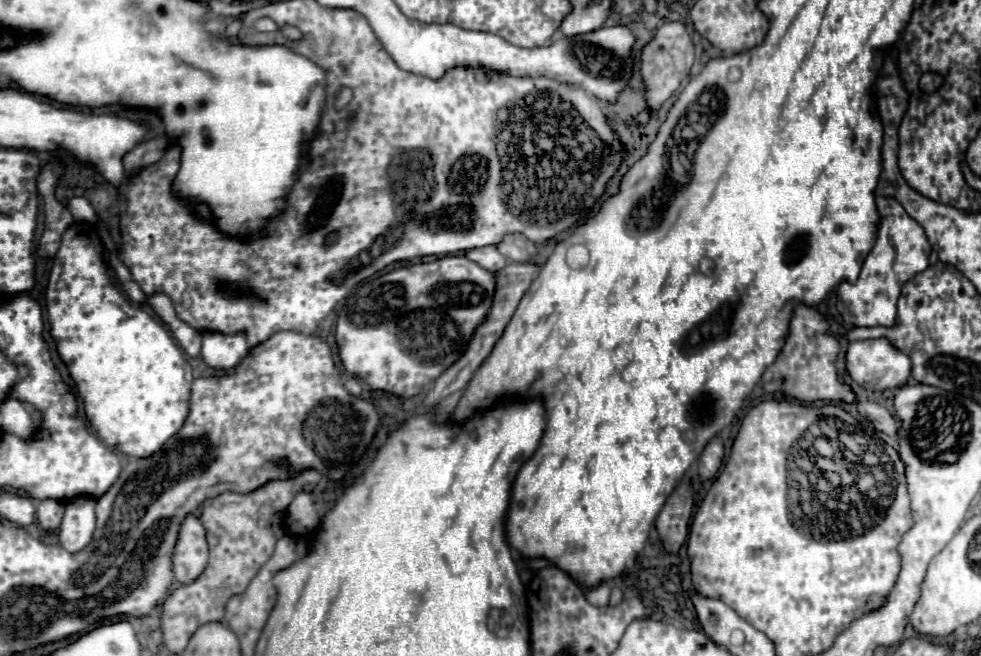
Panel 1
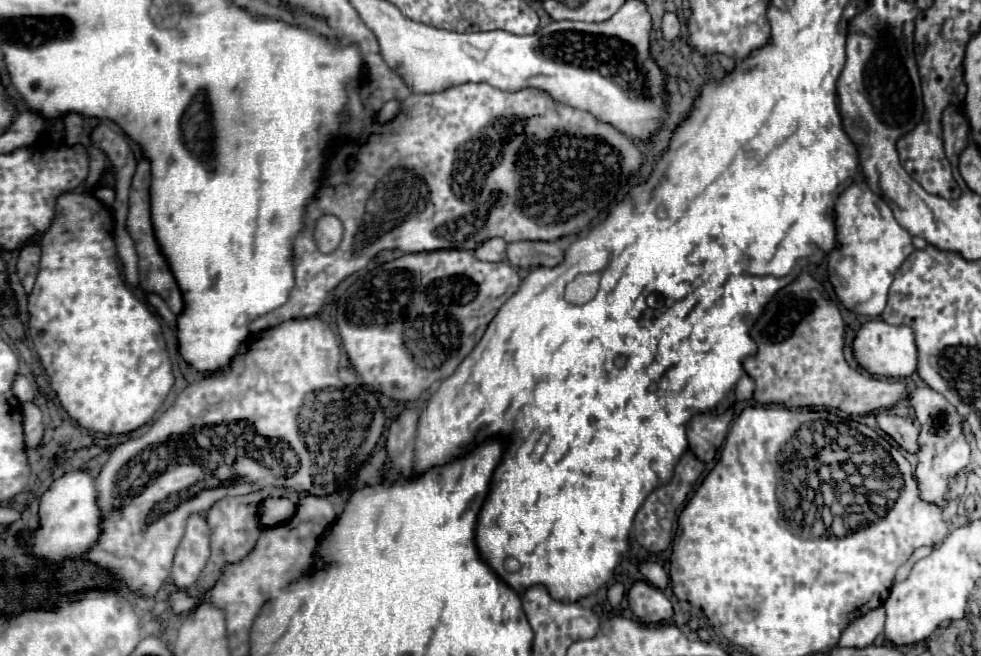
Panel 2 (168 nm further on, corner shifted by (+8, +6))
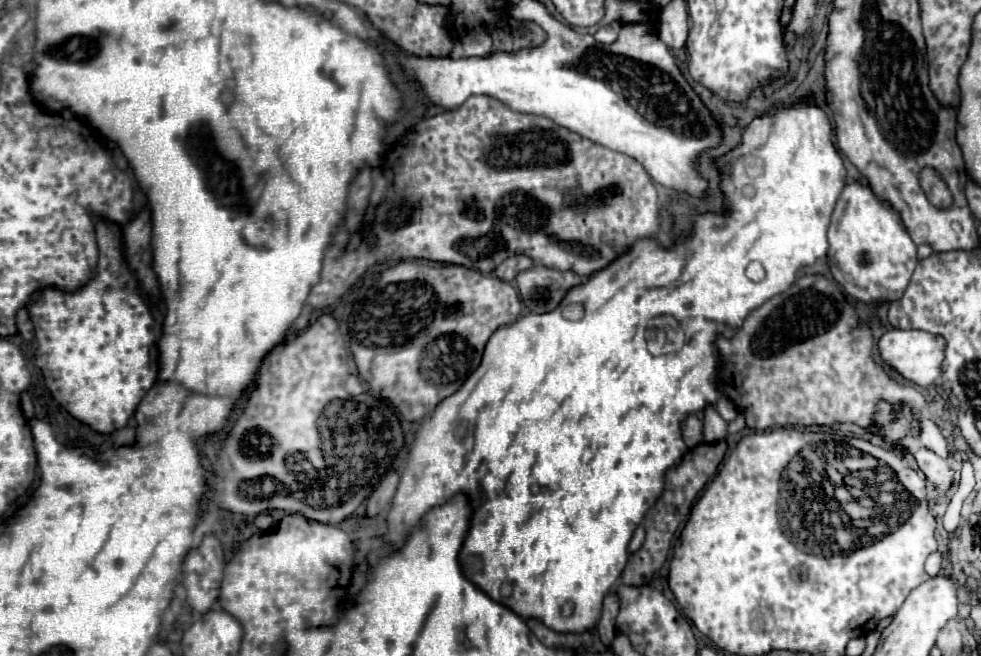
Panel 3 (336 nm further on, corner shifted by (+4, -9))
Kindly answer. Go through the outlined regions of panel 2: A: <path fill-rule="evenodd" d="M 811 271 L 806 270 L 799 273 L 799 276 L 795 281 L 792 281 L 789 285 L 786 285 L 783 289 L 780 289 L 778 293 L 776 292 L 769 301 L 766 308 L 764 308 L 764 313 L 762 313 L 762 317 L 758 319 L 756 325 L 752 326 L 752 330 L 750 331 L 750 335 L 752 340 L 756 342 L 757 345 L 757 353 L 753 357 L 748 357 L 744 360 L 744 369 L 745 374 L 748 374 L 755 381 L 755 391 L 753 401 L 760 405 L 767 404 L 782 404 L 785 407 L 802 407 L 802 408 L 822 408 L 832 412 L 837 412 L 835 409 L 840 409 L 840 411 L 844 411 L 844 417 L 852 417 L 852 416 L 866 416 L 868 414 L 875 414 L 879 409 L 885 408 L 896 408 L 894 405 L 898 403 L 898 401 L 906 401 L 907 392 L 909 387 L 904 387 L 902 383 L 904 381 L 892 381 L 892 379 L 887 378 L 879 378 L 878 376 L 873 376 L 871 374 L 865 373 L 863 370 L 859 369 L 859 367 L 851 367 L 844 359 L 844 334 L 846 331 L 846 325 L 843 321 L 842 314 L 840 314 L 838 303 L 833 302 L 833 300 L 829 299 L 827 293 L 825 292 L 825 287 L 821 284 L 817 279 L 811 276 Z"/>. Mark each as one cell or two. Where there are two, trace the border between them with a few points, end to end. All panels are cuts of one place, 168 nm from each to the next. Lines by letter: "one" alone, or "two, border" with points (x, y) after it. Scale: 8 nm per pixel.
A: one

